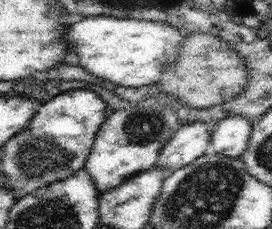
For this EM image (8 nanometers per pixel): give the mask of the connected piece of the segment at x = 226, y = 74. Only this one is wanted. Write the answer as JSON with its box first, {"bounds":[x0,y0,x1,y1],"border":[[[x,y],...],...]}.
{"bounds":[157,33,248,111],"border":[[[192,33],[181,42],[175,63],[164,71],[163,79],[157,82],[167,95],[176,95],[187,111],[213,107],[231,101],[245,89],[248,67],[241,54],[222,37],[209,33]]]}

